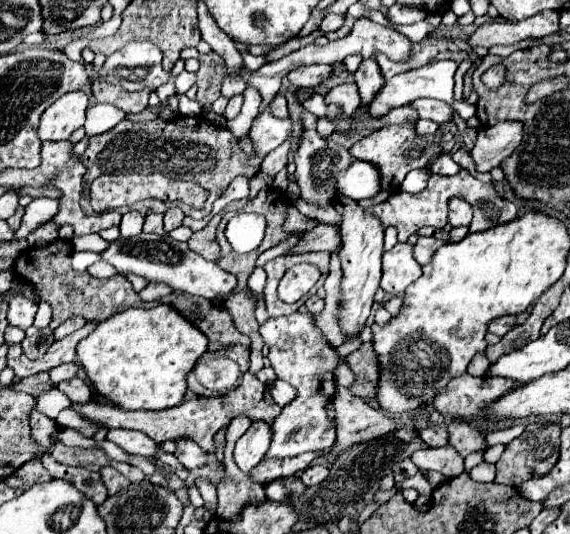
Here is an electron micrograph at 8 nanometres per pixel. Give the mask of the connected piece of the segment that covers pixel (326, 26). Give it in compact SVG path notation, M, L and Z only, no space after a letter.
M329 13L329 15L325 15L325 19L321 21L321 31L323 31L323 33L331 33L331 31L337 31L341 25L343 25L343 15Z

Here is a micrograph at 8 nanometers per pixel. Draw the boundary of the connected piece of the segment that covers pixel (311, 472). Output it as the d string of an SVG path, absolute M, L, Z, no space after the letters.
M315 463L315 465L311 465L309 469L305 469L305 471L301 473L301 481L303 481L307 487L309 487L309 485L319 485L323 479L327 479L327 475L329 475L327 467L321 465L321 463Z

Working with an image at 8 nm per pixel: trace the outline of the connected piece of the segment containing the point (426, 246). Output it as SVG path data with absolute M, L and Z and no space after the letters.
M419 237L417 245L415 245L415 259L419 265L429 263L429 259L433 257L433 253L443 247L445 241L443 239L435 239L435 237Z

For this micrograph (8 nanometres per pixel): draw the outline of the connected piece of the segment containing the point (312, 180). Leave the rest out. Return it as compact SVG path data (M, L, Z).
M309 111L301 113L301 125L303 125L303 137L301 137L299 147L293 155L293 161L297 165L295 175L297 175L297 185L301 189L301 199L305 199L307 203L319 205L319 207L329 207L331 199L335 197L335 191L333 191L335 175L343 169L347 169L353 163L353 157L349 155L349 151L345 147L319 137L317 117L311 115Z

